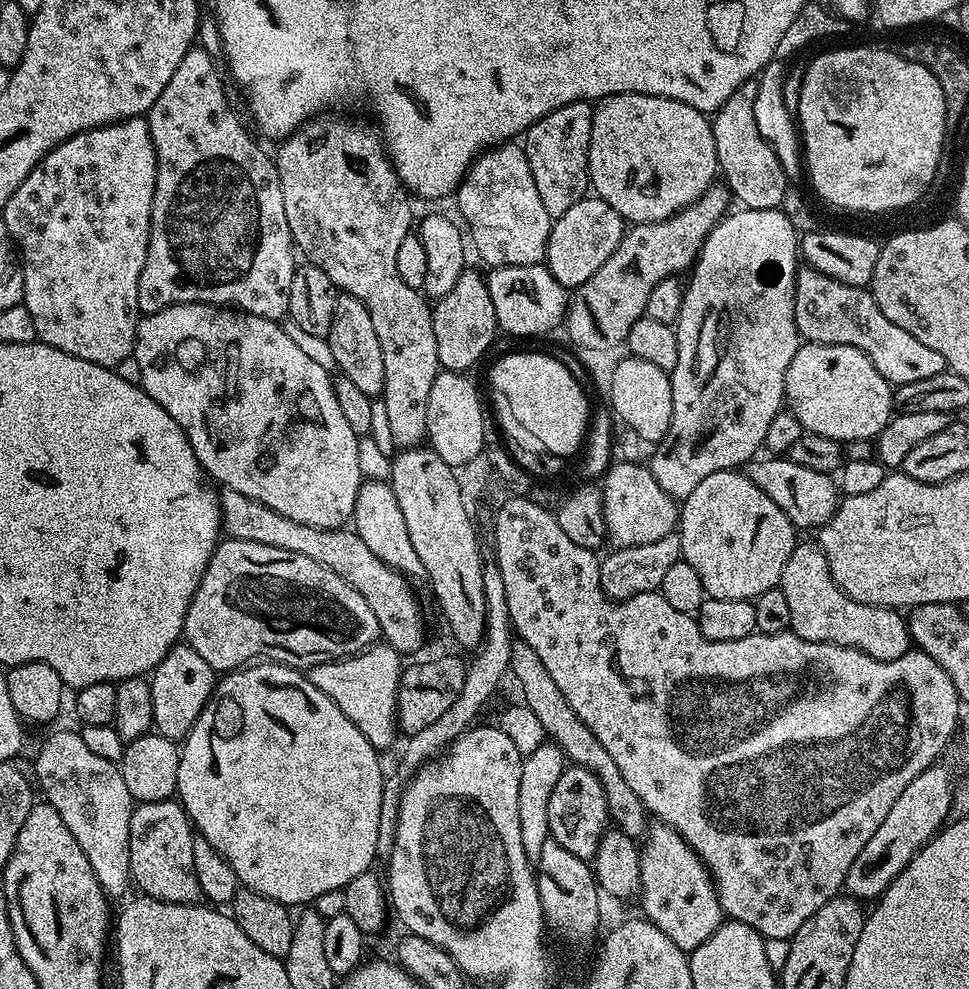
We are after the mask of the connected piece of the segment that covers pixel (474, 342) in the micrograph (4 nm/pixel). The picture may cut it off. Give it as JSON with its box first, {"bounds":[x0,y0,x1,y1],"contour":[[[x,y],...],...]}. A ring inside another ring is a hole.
{"bounds":[432,270,498,373],"contour":[[[472,270],[463,272],[458,282],[454,282],[454,290],[435,301],[432,321],[441,369],[446,372],[467,373],[467,368],[474,367],[487,354],[492,339],[498,336],[494,302],[490,302],[487,279]]]}

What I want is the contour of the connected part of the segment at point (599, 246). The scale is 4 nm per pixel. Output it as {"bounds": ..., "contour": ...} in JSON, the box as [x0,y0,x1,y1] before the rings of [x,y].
{"bounds":[544,194,626,288],"contour":[[[595,194],[585,195],[584,199],[574,202],[574,206],[566,210],[566,214],[557,216],[552,221],[544,255],[550,274],[554,274],[554,278],[564,288],[581,288],[592,277],[594,270],[598,270],[598,266],[602,266],[602,262],[606,262],[606,258],[614,254],[625,231],[626,222],[620,217],[618,210],[614,210],[614,206]]]}

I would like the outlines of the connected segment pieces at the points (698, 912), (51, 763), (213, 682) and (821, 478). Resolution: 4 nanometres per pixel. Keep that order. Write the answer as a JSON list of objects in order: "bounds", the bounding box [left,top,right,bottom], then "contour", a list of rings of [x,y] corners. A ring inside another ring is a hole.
[{"bounds":[638,822,726,954],"contour":[[[659,822],[653,823],[642,837],[638,903],[644,907],[643,919],[658,926],[674,946],[689,954],[726,920],[708,867],[669,824]]]},{"bounds":[35,731,134,898],"contour":[[[79,731],[56,732],[41,746],[40,753],[36,756],[36,780],[35,783],[38,785],[38,788],[38,783],[40,783],[40,788],[44,791],[43,799],[50,806],[54,806],[54,810],[58,810],[62,822],[66,822],[67,828],[70,829],[70,834],[74,834],[78,846],[82,846],[82,854],[86,854],[86,862],[90,862],[90,870],[94,870],[94,878],[98,878],[98,882],[102,886],[104,893],[110,898],[116,898],[116,896],[122,895],[127,888],[130,888],[130,877],[132,874],[128,863],[130,862],[130,818],[132,817],[134,801],[130,790],[126,790],[126,782],[122,782],[122,774],[120,773],[119,767],[110,762],[106,762],[106,758],[98,758],[98,754],[93,754],[93,752],[86,747],[86,742],[82,742]]]},{"bounds":[150,642,218,742],"contour":[[[178,642],[162,658],[160,665],[152,669],[150,673],[150,698],[152,699],[152,723],[155,731],[161,736],[182,742],[188,737],[188,732],[194,726],[198,714],[206,707],[212,699],[212,690],[218,683],[217,673],[213,672],[210,662],[205,662],[187,642]]]},{"bounds":[746,458,842,530],"contour":[[[753,458],[748,461],[746,465],[748,480],[754,482],[754,486],[758,486],[758,490],[762,490],[766,498],[770,498],[770,502],[777,504],[798,530],[823,528],[824,523],[836,513],[836,508],[842,499],[837,481],[827,472],[798,466],[798,462],[787,458],[760,459]]]}]

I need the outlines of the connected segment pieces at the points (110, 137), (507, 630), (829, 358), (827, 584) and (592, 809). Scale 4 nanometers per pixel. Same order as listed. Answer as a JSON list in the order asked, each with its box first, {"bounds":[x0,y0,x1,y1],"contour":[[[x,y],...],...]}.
[{"bounds":[2,116,156,369],"contour":[[[131,116],[129,120],[120,120],[116,124],[107,124],[101,128],[91,128],[85,132],[74,134],[66,142],[62,142],[54,150],[45,154],[44,159],[38,162],[38,166],[34,166],[34,170],[30,170],[30,174],[26,174],[26,182],[22,182],[22,186],[18,186],[18,190],[14,190],[14,194],[8,199],[2,210],[2,222],[8,228],[8,234],[12,238],[13,245],[18,249],[18,255],[24,265],[24,298],[22,303],[26,306],[26,310],[30,310],[30,314],[34,314],[34,330],[36,331],[36,340],[39,343],[49,344],[58,350],[66,350],[66,354],[74,354],[74,358],[86,358],[86,362],[94,362],[103,368],[115,369],[116,364],[122,362],[122,358],[133,355],[136,347],[136,325],[138,317],[141,315],[138,306],[138,278],[142,278],[142,266],[146,266],[146,250],[150,246],[150,222],[152,221],[155,185],[156,151],[154,150],[154,142],[150,138],[147,119],[144,116]]]},{"bounds":[375,560,514,860],"contour":[[[494,560],[485,561],[483,568],[483,590],[486,593],[486,626],[483,638],[473,651],[473,658],[467,663],[467,676],[462,691],[449,707],[432,725],[418,730],[417,734],[407,737],[404,750],[394,770],[385,777],[382,790],[381,813],[378,818],[378,843],[375,846],[379,859],[387,860],[393,852],[394,834],[397,833],[398,810],[406,785],[413,774],[429,760],[437,757],[449,744],[467,731],[477,720],[476,716],[484,704],[491,698],[503,676],[511,667],[514,629],[509,618],[509,606],[506,603],[506,588],[503,585],[501,571]]]},{"bounds":[784,343,894,442],"contour":[[[801,343],[784,375],[784,399],[803,431],[822,434],[841,442],[858,438],[872,440],[879,436],[886,422],[894,415],[893,391],[893,385],[882,378],[882,374],[878,374],[874,362],[870,362],[865,352],[841,344]]]},{"bounds":[778,543,910,660],"contour":[[[797,543],[782,570],[778,587],[782,594],[786,594],[786,602],[790,606],[790,630],[798,634],[798,638],[806,638],[806,642],[850,646],[879,660],[902,658],[902,654],[910,651],[907,619],[895,608],[854,602],[854,598],[850,598],[834,582],[826,554],[819,543]]]},{"bounds":[549,767,609,861],"contour":[[[565,767],[562,778],[558,778],[558,786],[554,786],[554,794],[550,794],[549,837],[556,840],[558,846],[566,846],[570,854],[578,854],[578,858],[591,861],[609,824],[606,794],[598,778],[585,768]]]}]

